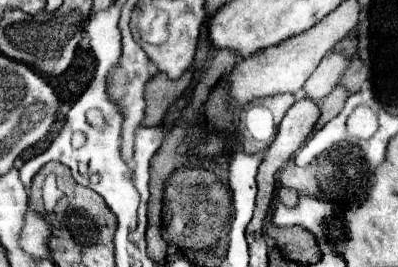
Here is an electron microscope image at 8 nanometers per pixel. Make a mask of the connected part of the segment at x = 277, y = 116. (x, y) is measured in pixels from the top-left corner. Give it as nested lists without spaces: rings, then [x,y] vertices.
[[[274,95],[274,97],[266,97],[266,99],[256,99],[252,105],[264,105],[272,111],[274,115],[274,125],[278,125],[284,117],[284,113],[294,105],[294,95]]]

